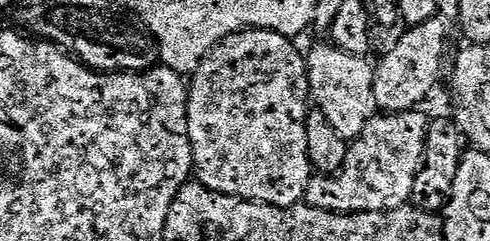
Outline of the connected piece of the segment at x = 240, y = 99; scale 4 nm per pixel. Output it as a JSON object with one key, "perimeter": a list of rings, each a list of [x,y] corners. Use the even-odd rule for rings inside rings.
{"perimeter":[[[259,31],[257,34],[239,34],[218,44],[189,81],[186,117],[188,118],[190,145],[194,151],[194,172],[197,183],[209,192],[219,192],[221,196],[235,196],[238,200],[250,200],[254,204],[264,204],[268,208],[279,210],[289,210],[305,201],[306,191],[312,179],[308,138],[306,137],[308,87],[303,65],[294,57],[294,48],[290,44],[293,43],[279,32]]]}

